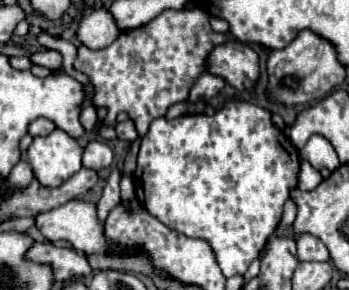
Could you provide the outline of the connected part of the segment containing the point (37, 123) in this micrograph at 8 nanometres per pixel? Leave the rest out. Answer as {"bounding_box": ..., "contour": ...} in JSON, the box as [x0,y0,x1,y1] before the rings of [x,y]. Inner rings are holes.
{"bounding_box":[29,118,55,136],"contour":[[[37,118],[29,124],[29,134],[31,136],[47,136],[51,130],[55,130],[55,124],[47,118]]]}

